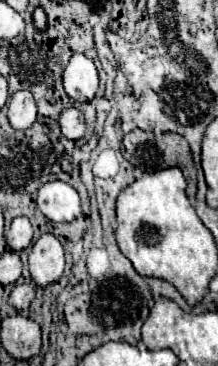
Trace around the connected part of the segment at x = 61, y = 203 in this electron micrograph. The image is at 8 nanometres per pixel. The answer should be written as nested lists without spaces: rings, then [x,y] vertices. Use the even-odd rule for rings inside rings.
[[[48,182],[38,190],[40,210],[52,222],[72,222],[82,214],[78,192],[66,182]]]

